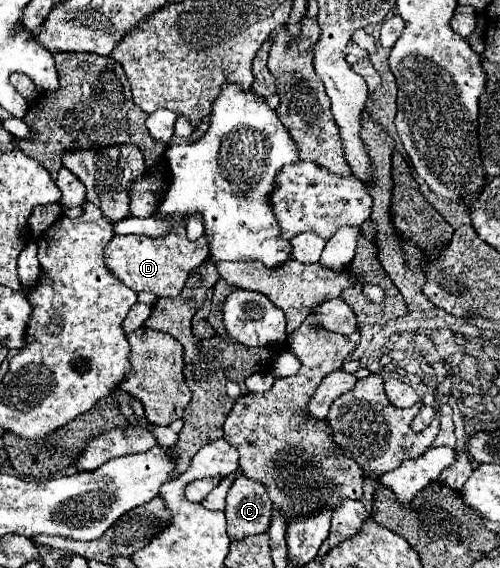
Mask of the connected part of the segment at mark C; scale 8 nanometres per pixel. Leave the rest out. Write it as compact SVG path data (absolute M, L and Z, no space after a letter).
M240 475L226 497L226 519L230 541L266 533L270 527L272 501L262 483Z

